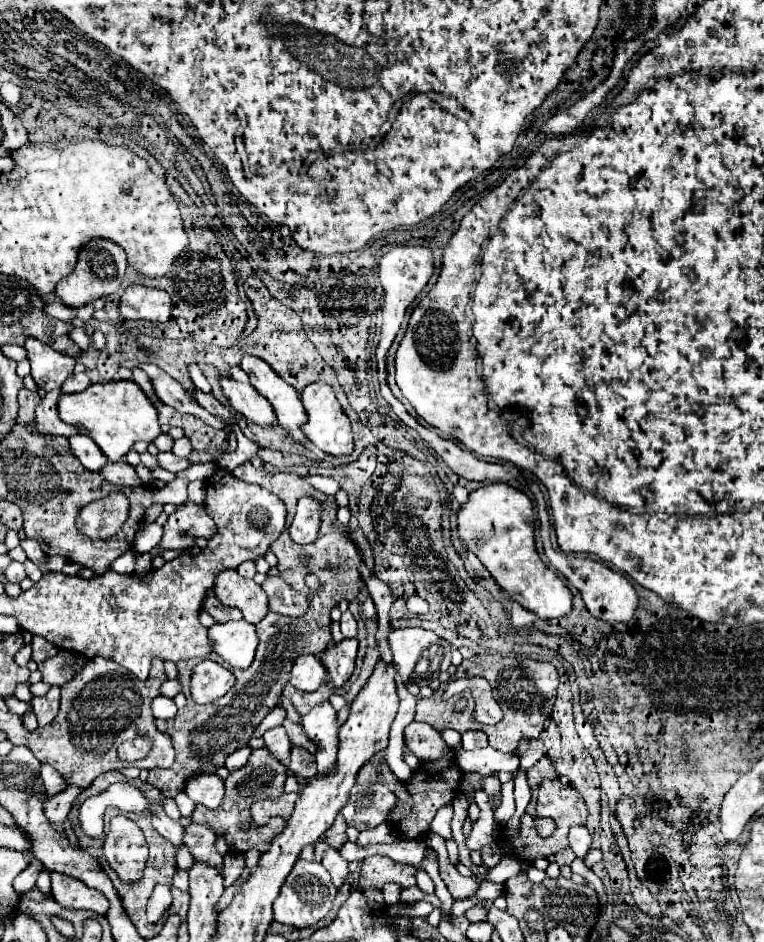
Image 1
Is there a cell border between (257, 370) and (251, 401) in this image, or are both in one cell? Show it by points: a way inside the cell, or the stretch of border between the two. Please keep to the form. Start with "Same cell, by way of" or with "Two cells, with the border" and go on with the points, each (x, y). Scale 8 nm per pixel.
Two cells, with the border (250, 384), (269, 401), (269, 404), (273, 407), (273, 412), (276, 414), (277, 424)

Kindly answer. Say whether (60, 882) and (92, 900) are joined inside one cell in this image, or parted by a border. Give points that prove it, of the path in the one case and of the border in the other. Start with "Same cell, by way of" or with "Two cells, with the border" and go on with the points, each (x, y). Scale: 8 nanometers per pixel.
Same cell, by way of (74, 893)

